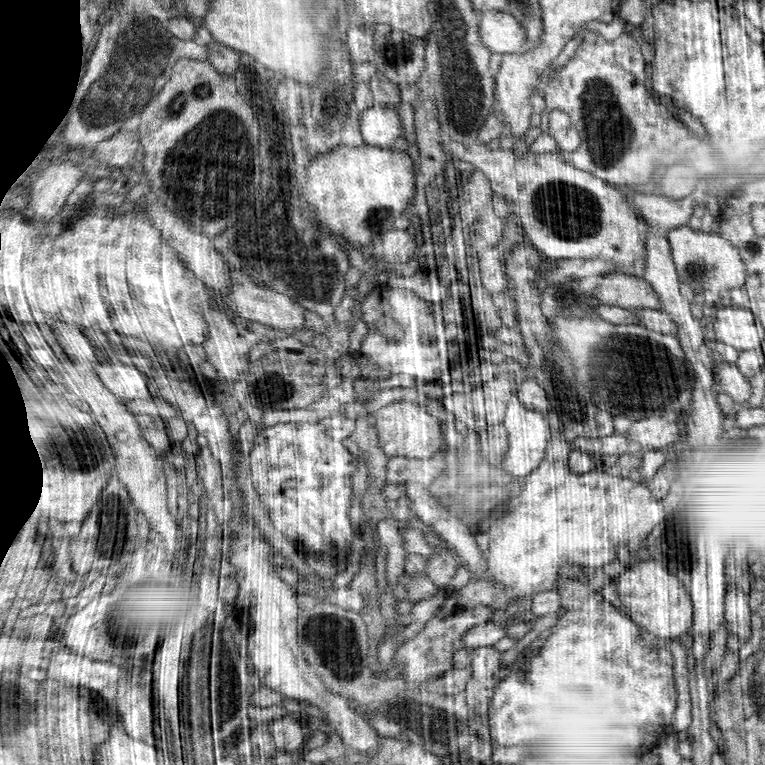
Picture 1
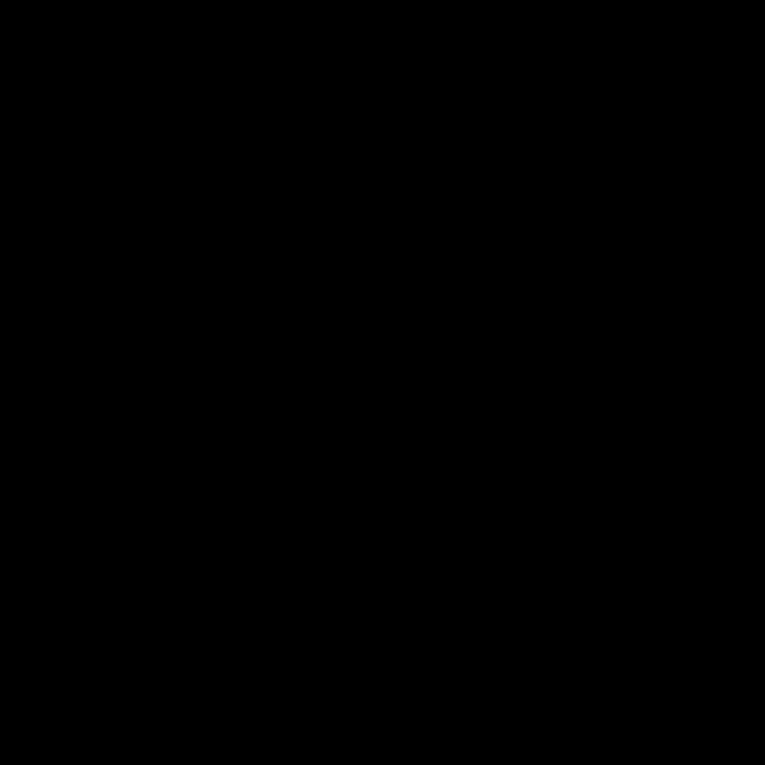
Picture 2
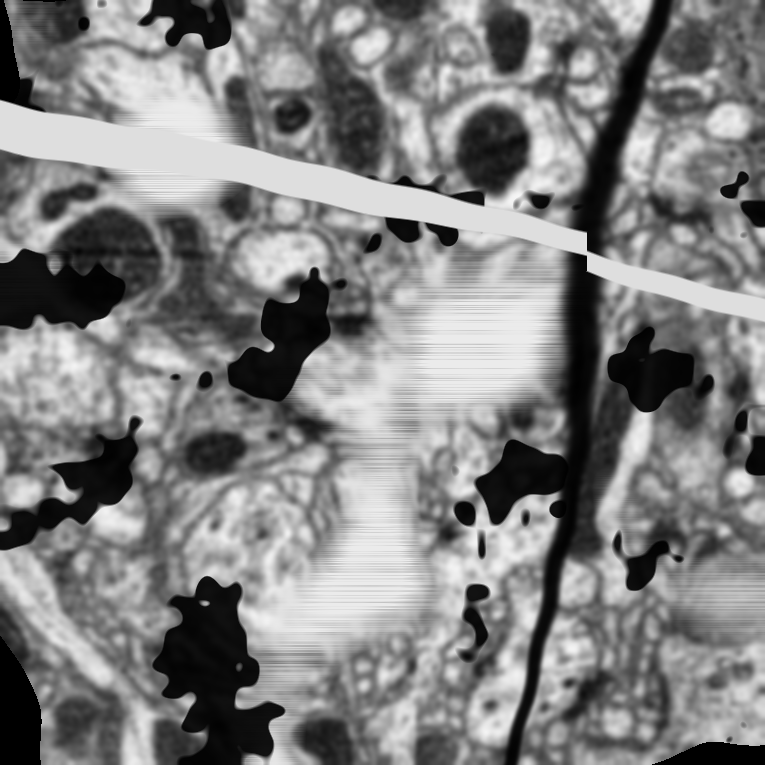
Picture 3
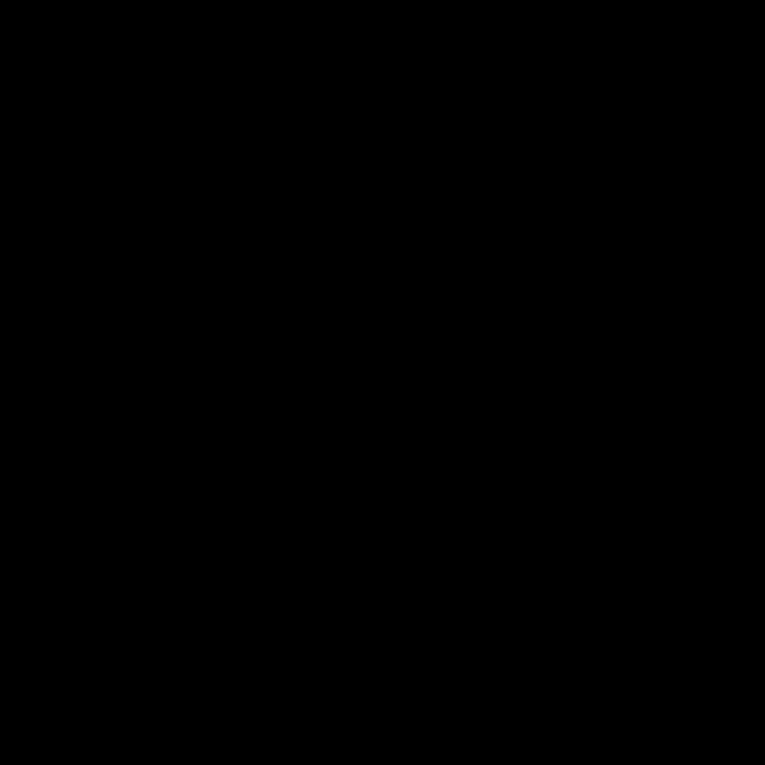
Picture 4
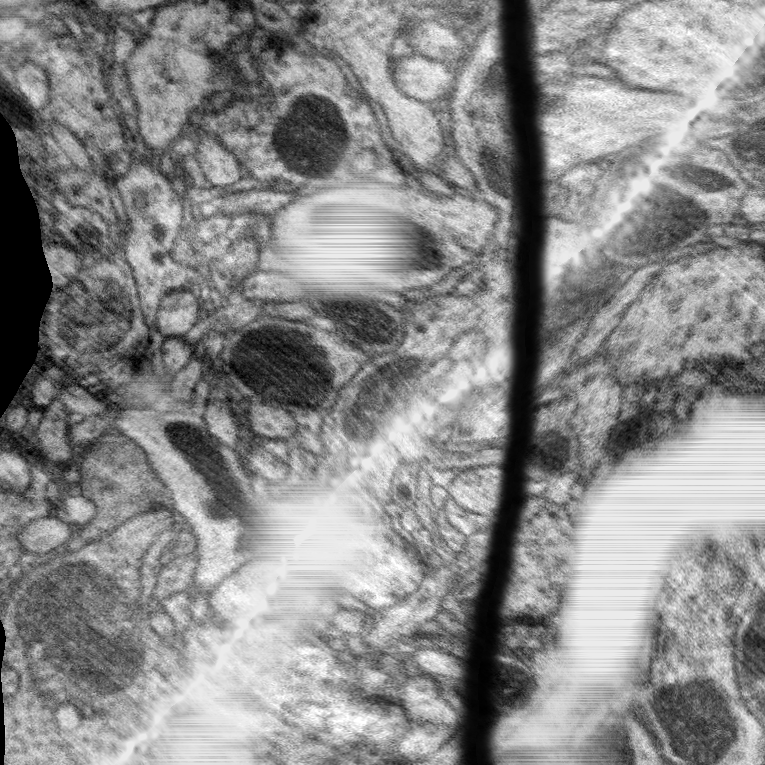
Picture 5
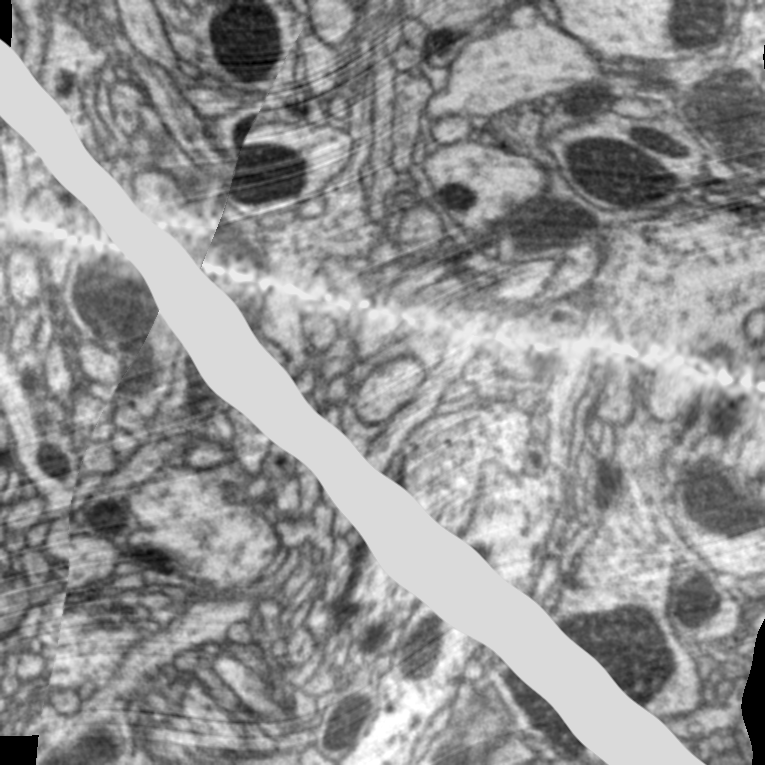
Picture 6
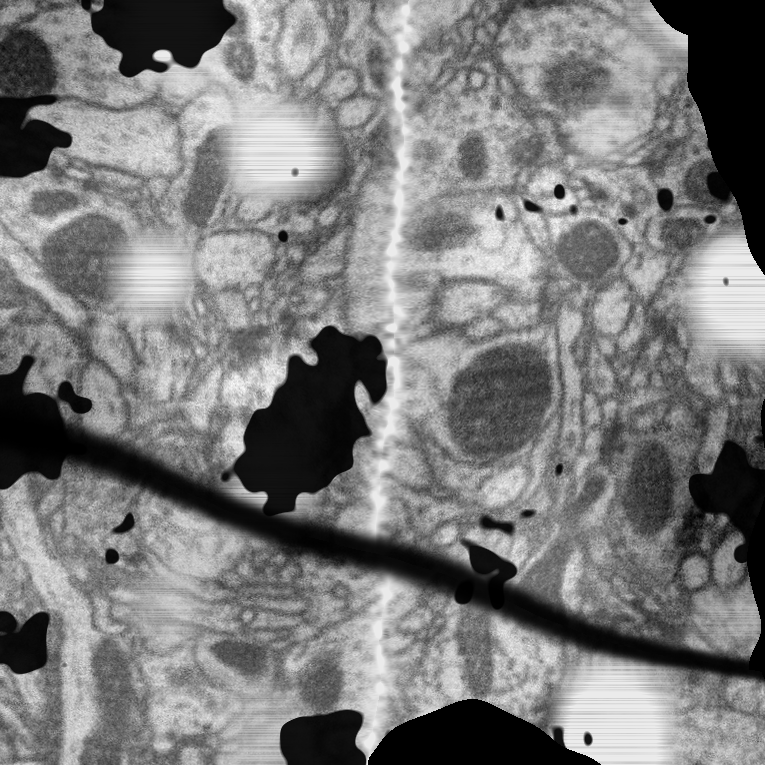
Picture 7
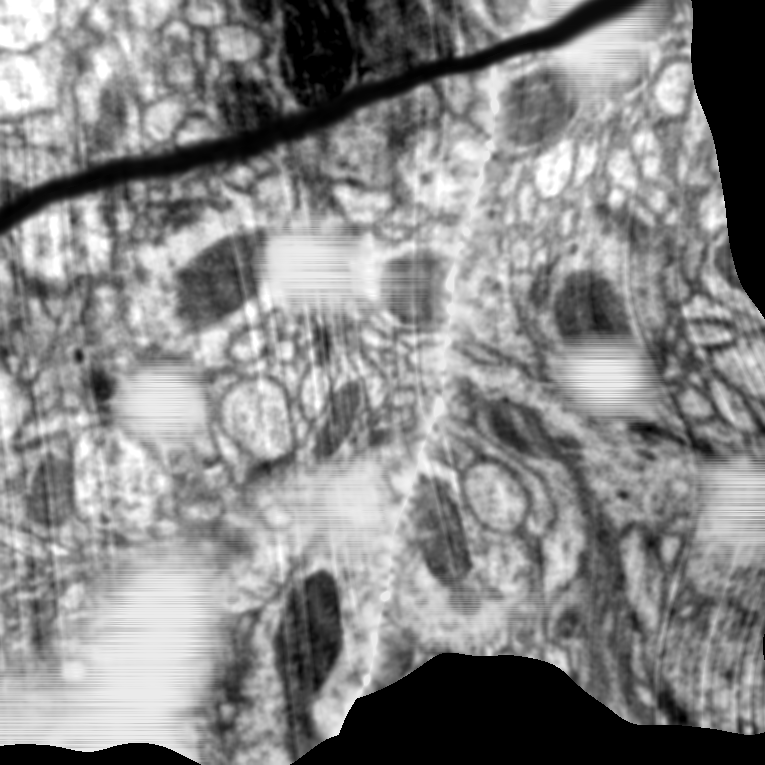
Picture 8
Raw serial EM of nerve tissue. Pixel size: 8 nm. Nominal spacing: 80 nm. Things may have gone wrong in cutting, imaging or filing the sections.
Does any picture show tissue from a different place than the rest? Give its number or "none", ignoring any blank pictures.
none

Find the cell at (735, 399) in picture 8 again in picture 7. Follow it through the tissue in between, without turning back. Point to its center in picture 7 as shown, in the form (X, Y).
(730, 564)

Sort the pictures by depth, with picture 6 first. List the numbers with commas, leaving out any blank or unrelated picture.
6, 5, 1, 3, 7, 8

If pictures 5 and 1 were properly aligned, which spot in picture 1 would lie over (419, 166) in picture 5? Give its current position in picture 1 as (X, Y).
(524, 123)

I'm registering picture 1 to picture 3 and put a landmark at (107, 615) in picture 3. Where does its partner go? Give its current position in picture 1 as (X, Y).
(198, 503)

